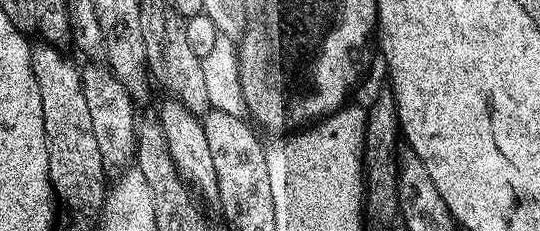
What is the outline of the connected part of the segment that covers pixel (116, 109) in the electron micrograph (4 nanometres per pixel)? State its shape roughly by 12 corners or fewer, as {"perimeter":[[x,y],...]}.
{"perimeter":[[106,68],[82,70],[103,168],[134,162],[136,102]]}

